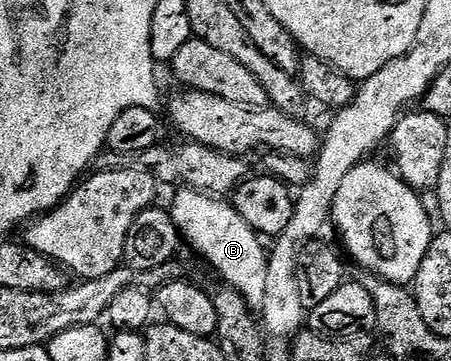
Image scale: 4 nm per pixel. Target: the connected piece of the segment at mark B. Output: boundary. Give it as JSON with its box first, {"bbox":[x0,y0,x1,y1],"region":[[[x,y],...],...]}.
{"bbox":[169,188,269,314],"region":[[[189,188],[176,191],[169,212],[178,236],[219,273],[226,286],[240,293],[253,314],[260,314],[269,268],[268,250],[263,247],[260,235],[241,217],[232,202]]]}

